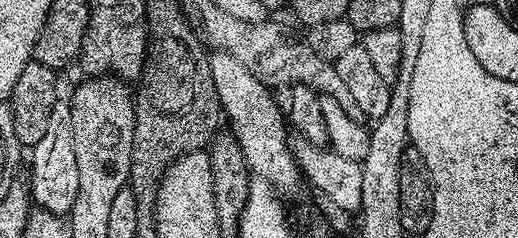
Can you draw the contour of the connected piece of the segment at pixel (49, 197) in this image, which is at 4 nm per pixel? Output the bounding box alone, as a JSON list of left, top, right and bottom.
[29,101,77,216]

